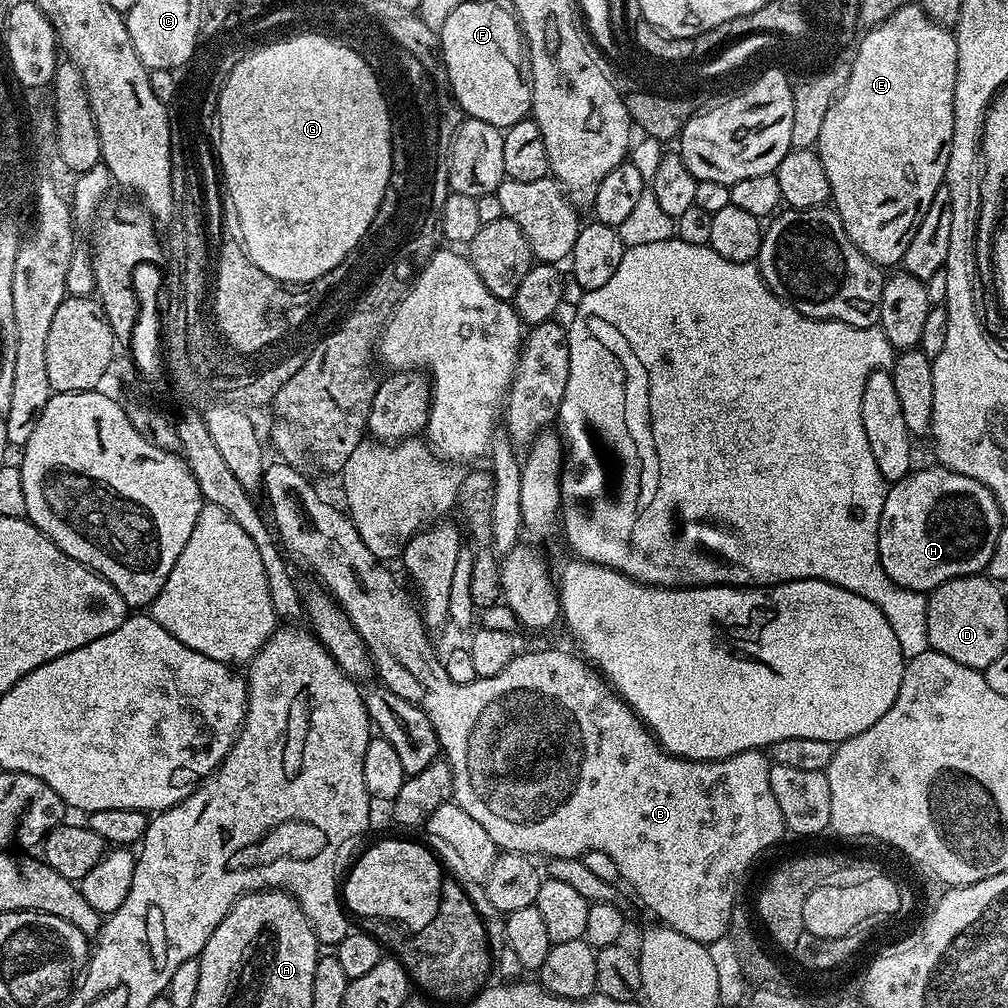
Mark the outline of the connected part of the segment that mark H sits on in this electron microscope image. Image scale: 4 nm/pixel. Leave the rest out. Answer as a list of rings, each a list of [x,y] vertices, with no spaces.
[[[917,467],[885,491],[878,530],[878,554],[882,570],[886,570],[889,578],[898,586],[925,594],[931,594],[938,586],[959,576],[983,573],[994,554],[1000,529],[1006,524],[996,496],[985,484],[949,468],[935,467]]]

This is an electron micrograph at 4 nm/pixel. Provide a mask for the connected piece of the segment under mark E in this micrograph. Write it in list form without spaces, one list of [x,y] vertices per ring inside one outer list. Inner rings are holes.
[[[916,2],[902,6],[897,12],[890,14],[890,18],[886,18],[884,24],[869,27],[865,32],[868,33],[861,38],[856,57],[851,57],[850,60],[852,65],[850,78],[843,92],[830,106],[830,110],[826,110],[826,119],[822,122],[822,134],[818,134],[814,151],[820,156],[822,170],[826,170],[828,190],[834,211],[840,215],[842,226],[851,238],[852,244],[858,246],[861,254],[867,260],[873,260],[877,266],[899,265],[906,254],[906,246],[914,242],[914,234],[918,226],[922,226],[922,218],[926,218],[926,210],[930,210],[930,202],[934,202],[934,194],[938,194],[938,190],[944,184],[946,162],[950,158],[950,142],[954,134],[954,86],[958,74],[958,46],[955,35],[947,27],[934,23]]]

